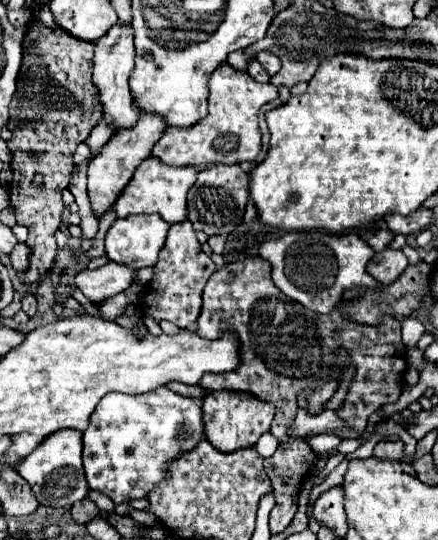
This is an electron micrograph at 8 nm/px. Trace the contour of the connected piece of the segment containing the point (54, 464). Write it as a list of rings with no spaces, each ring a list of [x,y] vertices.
[[[56,431],[38,451],[32,451],[32,455],[20,463],[18,473],[30,483],[40,505],[72,507],[90,491],[82,467],[82,431]]]

